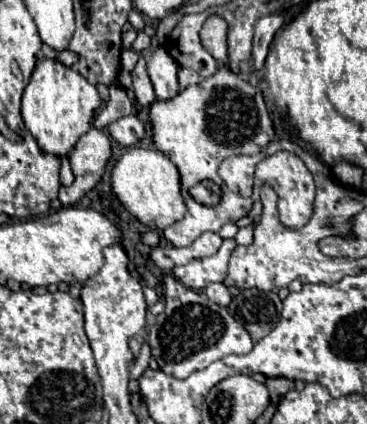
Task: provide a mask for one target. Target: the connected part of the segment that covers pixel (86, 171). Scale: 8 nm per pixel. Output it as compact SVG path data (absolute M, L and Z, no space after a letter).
M92 127L78 139L74 149L68 153L74 183L70 187L62 187L58 197L64 207L78 203L84 197L84 193L88 193L102 179L110 155L110 137L104 131Z

